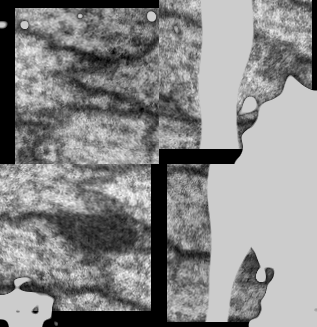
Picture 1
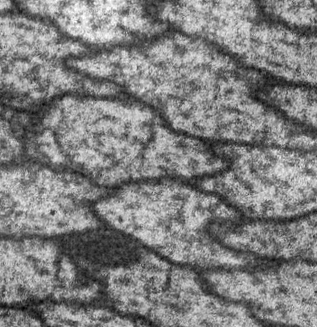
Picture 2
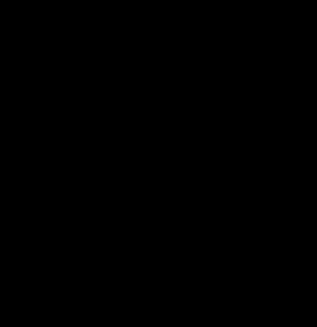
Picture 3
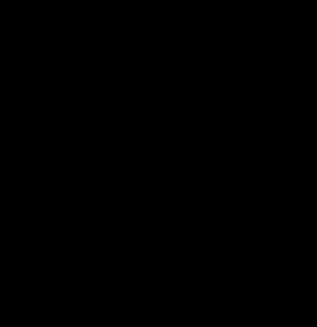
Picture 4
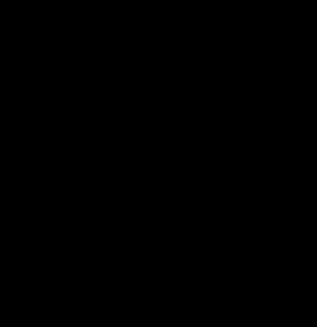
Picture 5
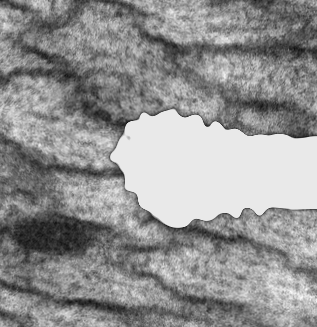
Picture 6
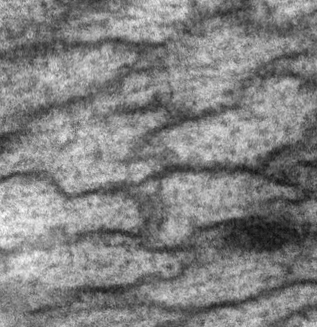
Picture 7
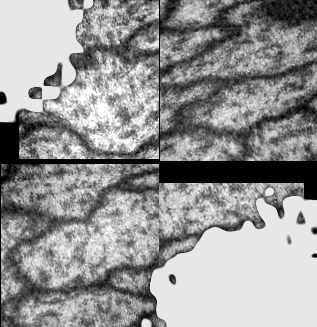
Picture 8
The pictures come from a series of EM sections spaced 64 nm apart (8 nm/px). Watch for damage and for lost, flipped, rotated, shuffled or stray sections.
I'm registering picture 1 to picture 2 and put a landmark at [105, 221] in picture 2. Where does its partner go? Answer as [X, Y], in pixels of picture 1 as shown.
[95, 202]

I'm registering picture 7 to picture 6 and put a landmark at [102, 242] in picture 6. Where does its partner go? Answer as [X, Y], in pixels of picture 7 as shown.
[200, 243]

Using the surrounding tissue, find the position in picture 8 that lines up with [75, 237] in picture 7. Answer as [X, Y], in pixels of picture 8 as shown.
[235, 220]

